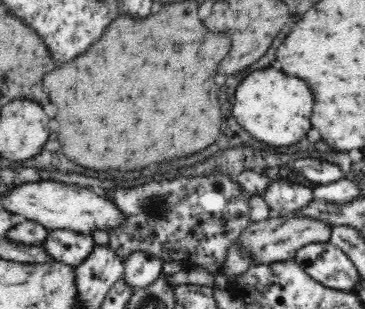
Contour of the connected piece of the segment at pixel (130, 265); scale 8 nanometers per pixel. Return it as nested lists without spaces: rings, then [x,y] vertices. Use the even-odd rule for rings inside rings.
[[[136,250],[122,263],[122,277],[134,289],[150,286],[163,273],[163,261],[143,250]]]

